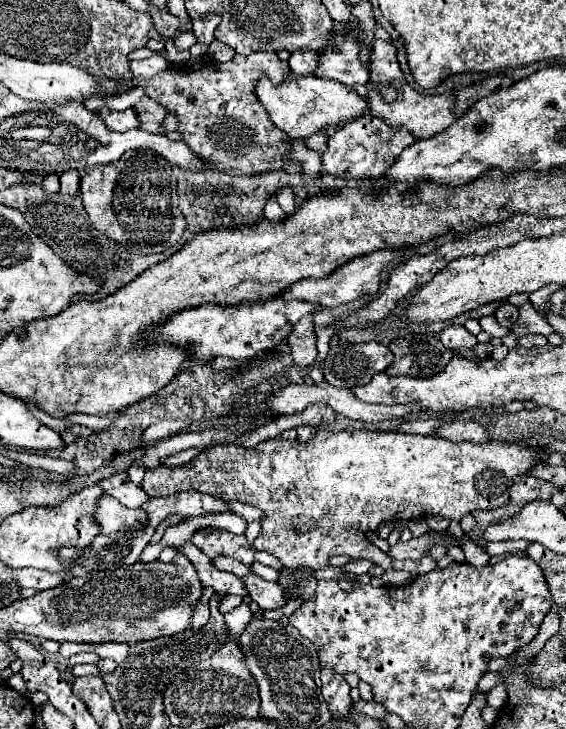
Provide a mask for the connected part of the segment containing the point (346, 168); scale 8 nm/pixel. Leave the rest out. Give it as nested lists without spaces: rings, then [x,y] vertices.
[[[361,117],[361,121],[353,121],[353,125],[345,125],[345,129],[337,129],[335,135],[329,137],[327,149],[321,153],[323,169],[329,175],[335,175],[341,179],[377,179],[381,175],[381,171],[385,171],[389,165],[393,165],[393,161],[397,161],[401,151],[407,149],[413,141],[415,141],[415,137],[405,133],[405,129],[393,129],[393,127],[389,127],[389,123],[385,123],[377,117]]]

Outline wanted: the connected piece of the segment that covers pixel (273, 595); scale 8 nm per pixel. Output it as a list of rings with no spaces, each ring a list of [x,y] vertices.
[[[255,573],[243,577],[243,581],[245,581],[245,587],[247,587],[251,599],[265,611],[267,609],[281,609],[281,607],[285,607],[285,603],[291,597],[279,583],[265,581],[265,579],[257,577]]]

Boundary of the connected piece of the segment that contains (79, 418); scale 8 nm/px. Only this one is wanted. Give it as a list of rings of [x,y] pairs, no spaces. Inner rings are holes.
[[[71,414],[63,417],[71,421],[72,424],[83,425],[91,430],[107,430],[112,424],[112,419],[108,417],[97,417],[92,415]]]

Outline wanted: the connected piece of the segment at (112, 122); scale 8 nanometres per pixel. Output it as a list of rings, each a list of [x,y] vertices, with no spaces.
[[[107,107],[97,111],[99,119],[113,131],[129,131],[133,127],[137,127],[137,115],[133,113],[133,109],[125,109],[125,111],[109,111]]]

